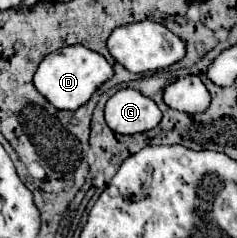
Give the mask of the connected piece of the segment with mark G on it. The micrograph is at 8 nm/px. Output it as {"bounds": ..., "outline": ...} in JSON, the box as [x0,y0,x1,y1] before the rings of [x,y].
{"bounds":[105,89,161,135],"outline":[[[121,89],[105,105],[105,121],[111,131],[121,135],[143,133],[159,125],[161,111],[153,99],[137,89]]]}

